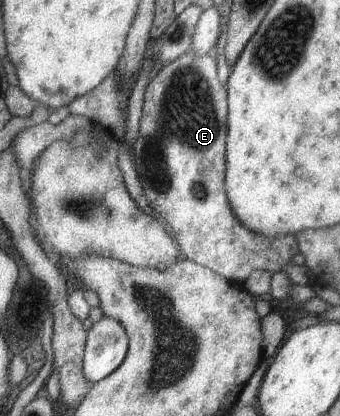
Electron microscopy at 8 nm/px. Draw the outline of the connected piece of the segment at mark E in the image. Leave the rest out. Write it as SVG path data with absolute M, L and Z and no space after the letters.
M191 49L177 59L163 65L148 83L144 93L139 136L132 145L149 205L157 216L171 225L171 232L182 247L184 259L207 266L230 282L243 284L253 270L265 270L273 275L281 272L299 252L294 236L264 236L247 229L234 215L226 194L226 139L228 91L217 77L217 59L214 53L197 55Z

